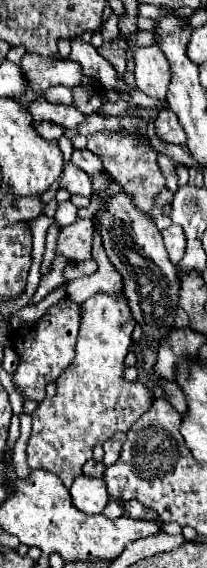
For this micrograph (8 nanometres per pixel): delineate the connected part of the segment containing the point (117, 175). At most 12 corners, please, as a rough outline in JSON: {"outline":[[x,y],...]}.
{"outline":[[126,100],[104,102],[102,116],[122,116],[124,136],[88,138],[88,150],[148,214],[166,186],[156,152],[140,146]]}

